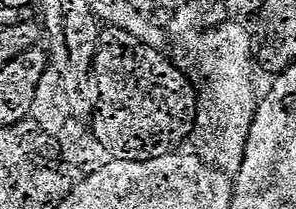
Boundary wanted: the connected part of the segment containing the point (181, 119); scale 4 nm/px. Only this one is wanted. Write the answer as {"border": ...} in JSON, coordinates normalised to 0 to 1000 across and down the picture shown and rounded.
{"border":[[[365,129],[338,167],[318,340],[338,397],[338,498],[314,560],[328,660],[392,766],[514,766],[581,742],[632,646],[655,636],[679,550],[662,407],[591,306],[574,306],[534,230],[503,220],[449,163]]]}

